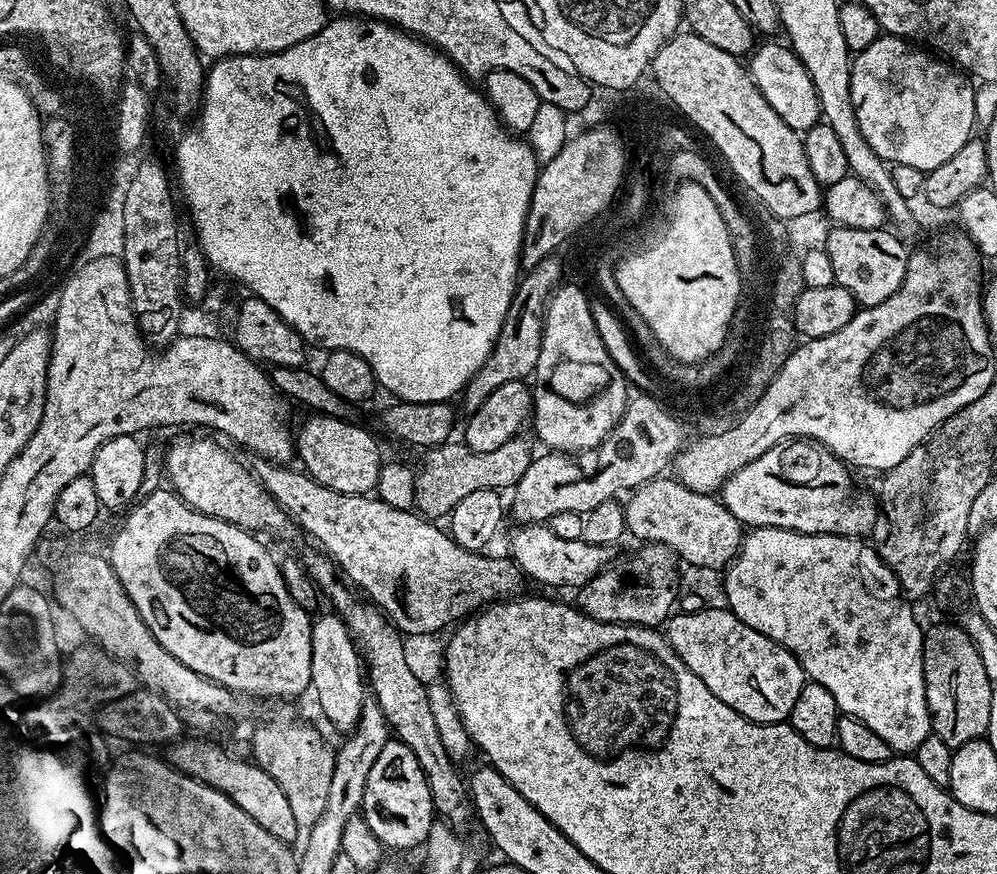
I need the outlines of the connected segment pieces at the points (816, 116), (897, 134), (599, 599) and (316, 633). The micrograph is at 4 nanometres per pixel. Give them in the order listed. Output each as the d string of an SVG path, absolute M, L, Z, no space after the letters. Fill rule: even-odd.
M781 43L782 45L762 44L750 56L753 82L758 86L762 98L766 98L766 102L770 102L770 106L778 114L778 118L782 118L782 122L786 122L786 126L790 126L801 134L810 131L815 124L821 123L822 117L818 94L814 90L814 82L806 70L806 66L802 66L802 62L791 47L785 46L783 43Z
M880 34L865 49L855 53L850 74L850 98L854 102L854 114L874 154L878 154L889 165L914 166L925 174L942 166L942 162L950 162L950 158L962 150L965 142L973 139L972 128L976 126L975 85L968 84L969 77L951 63L927 54L932 55L902 36Z
M645 543L625 560L619 560L609 564L589 584L579 589L580 611L590 618L611 624L663 625L673 615L682 592L681 565L676 553L669 550L665 544Z
M339 614L332 616L315 617L312 626L312 683L311 687L316 688L316 696L320 699L320 708L324 711L324 716L336 728L346 728L352 730L359 722L360 715L363 712L363 706L366 699L364 693L364 684L366 688L366 672L360 669L362 666L362 652L358 647L352 631L348 629L343 617Z

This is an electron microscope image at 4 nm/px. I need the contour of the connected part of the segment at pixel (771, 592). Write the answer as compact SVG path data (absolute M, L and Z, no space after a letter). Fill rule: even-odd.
M754 528L745 535L744 540L740 543L740 553L736 559L728 565L724 576L724 596L726 607L741 620L746 622L746 626L750 626L754 630L758 630L758 634L766 634L766 638L770 638L774 642L778 642L786 650L790 650L794 654L794 658L798 658L798 662L802 666L805 677L811 683L826 686L826 690L830 690L830 694L834 694L834 702L838 702L841 713L845 716L853 716L856 720L861 720L866 726L870 726L870 730L874 730L874 734L878 734L880 738L892 747L893 753L896 754L912 754L915 753L918 746L922 746L922 742L926 742L926 738L933 735L932 719L930 718L930 710L926 702L926 682L924 681L924 634L925 629L920 628L920 624L916 621L916 616L912 613L912 608L903 599L900 600L883 600L880 596L875 596L868 589L868 584L864 581L864 576L860 573L860 544L859 539L850 536L835 536L834 534L802 534L794 530L786 530L785 528Z

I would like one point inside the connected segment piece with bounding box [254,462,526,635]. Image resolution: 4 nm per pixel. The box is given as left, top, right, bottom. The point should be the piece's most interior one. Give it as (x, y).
(415, 573)

